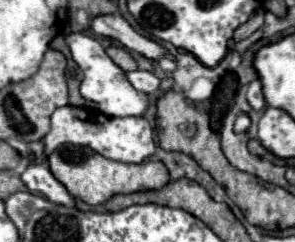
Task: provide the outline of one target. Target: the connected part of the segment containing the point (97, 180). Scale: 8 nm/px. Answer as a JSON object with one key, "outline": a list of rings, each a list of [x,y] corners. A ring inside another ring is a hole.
{"outline":[[[64,145],[56,149],[48,157],[48,167],[52,175],[80,201],[88,205],[102,205],[112,195],[118,193],[136,193],[136,191],[150,191],[150,189],[162,189],[170,183],[170,173],[164,163],[158,161],[146,161],[146,163],[120,163],[102,157],[100,153],[92,151],[90,147],[76,147],[76,145]]]}

